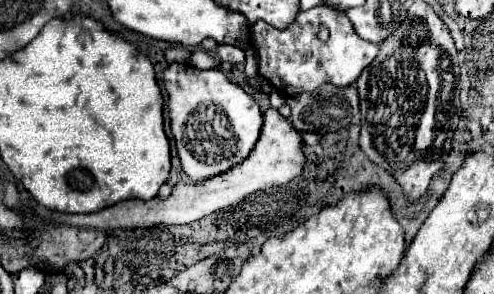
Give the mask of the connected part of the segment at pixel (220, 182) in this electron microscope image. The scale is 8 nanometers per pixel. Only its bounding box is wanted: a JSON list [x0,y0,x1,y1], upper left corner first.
[47,107,305,231]

